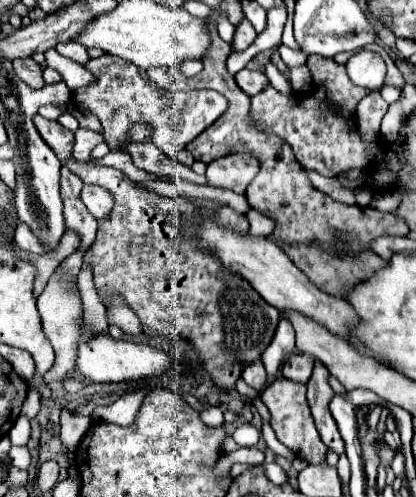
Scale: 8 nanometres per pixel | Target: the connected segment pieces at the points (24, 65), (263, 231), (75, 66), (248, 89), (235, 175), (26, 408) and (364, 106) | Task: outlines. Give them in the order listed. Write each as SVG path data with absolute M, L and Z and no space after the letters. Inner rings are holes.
M32 57L16 59L16 61L12 61L12 63L14 63L16 75L18 75L26 85L30 85L32 89L41 89L45 85L43 80L43 70Z
M250 209L248 213L246 213L246 219L248 219L248 223L250 223L250 233L252 235L262 235L262 237L268 237L272 231L274 231L274 227L276 227L276 223L272 221L272 219L268 219L266 215L262 215L262 213L258 213L256 209Z
M56 49L46 51L46 63L62 75L62 79L70 91L76 91L78 87L92 85L96 81L96 77L84 65L80 65L68 57L62 57Z
M242 69L236 73L236 83L238 87L246 93L246 95L256 95L260 93L264 87L270 85L268 77L262 71L250 71L250 69Z
M232 155L232 157L216 159L212 161L212 165L208 165L206 171L208 185L226 187L240 195L245 194L248 183L257 174L258 172L254 172L254 157L250 155L240 155L240 157Z
M30 390L22 405L22 415L26 415L28 419L34 419L38 415L41 405L40 394L36 390Z
M370 93L358 103L354 119L356 119L358 133L366 145L372 145L378 141L380 121L382 121L386 109L388 109L388 103L378 93Z

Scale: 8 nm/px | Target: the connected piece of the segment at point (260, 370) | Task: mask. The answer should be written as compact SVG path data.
M256 361L252 365L248 365L242 373L242 379L248 387L256 389L256 391L262 391L264 385L266 385L266 371L264 371L264 365L262 361Z

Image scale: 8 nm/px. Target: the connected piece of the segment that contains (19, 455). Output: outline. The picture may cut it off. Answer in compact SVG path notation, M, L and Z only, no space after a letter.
M12 447L8 455L10 455L10 461L12 461L14 467L28 469L28 465L30 465L30 451L28 451L28 447Z

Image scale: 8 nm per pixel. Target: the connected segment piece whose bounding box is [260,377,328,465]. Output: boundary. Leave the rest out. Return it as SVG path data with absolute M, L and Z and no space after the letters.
M280 377L270 387L266 387L266 391L260 393L260 399L262 399L262 403L266 401L266 407L272 415L270 425L276 431L276 437L280 443L284 443L288 449L292 449L296 453L296 457L300 457L308 463L316 465L326 459L328 447L322 443L320 435L314 427L314 421L312 421L312 415L308 409L308 401L306 401L306 385L300 385L290 379Z

